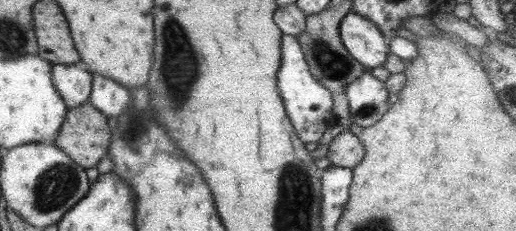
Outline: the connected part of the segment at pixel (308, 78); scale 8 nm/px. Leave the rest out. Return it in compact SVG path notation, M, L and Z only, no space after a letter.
M281 34L280 37L280 67L276 71L276 89L294 129L294 134L302 143L316 143L328 127L337 124L332 113L332 96L310 75L308 64L304 61L304 54L300 44L292 35Z

